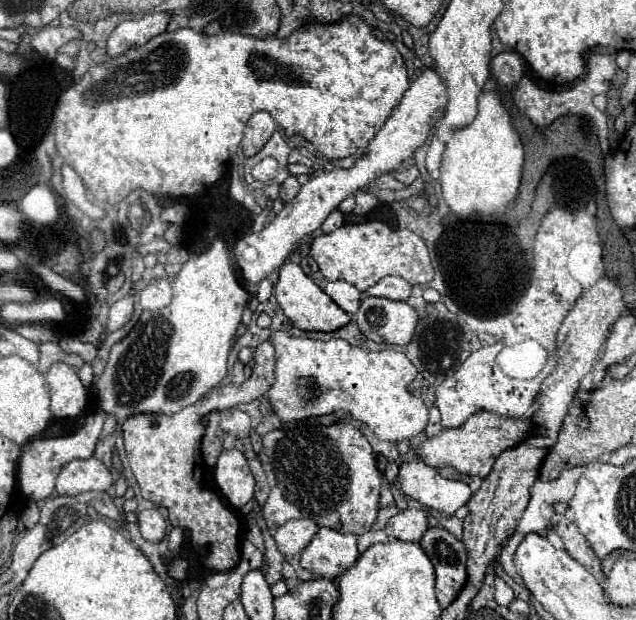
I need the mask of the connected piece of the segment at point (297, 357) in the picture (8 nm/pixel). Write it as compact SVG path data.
M273 331L269 341L275 347L277 363L273 371L275 381L267 391L267 399L271 403L271 409L281 421L299 421L299 419L329 415L335 411L345 411L355 421L367 425L377 439L393 441L393 443L411 439L427 427L429 421L427 408L431 409L431 407L427 407L423 397L417 397L411 391L407 391L407 385L411 385L413 381L413 371L411 375L407 371L415 369L415 365L407 359L405 353L395 349L363 351L359 347L349 345L349 341L345 339L317 341L311 337L295 337L289 331Z

